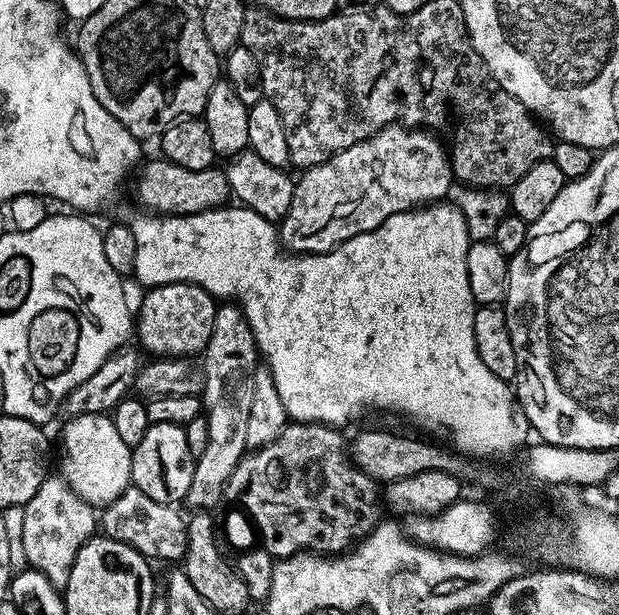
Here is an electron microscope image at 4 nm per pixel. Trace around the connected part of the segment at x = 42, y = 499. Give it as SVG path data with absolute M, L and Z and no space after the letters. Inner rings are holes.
M51 476L40 484L40 492L32 496L23 506L24 516L20 519L20 547L25 551L29 569L44 572L48 580L59 588L65 588L74 575L74 563L78 560L78 553L82 545L89 542L96 534L96 510L90 506L73 490L62 476Z

